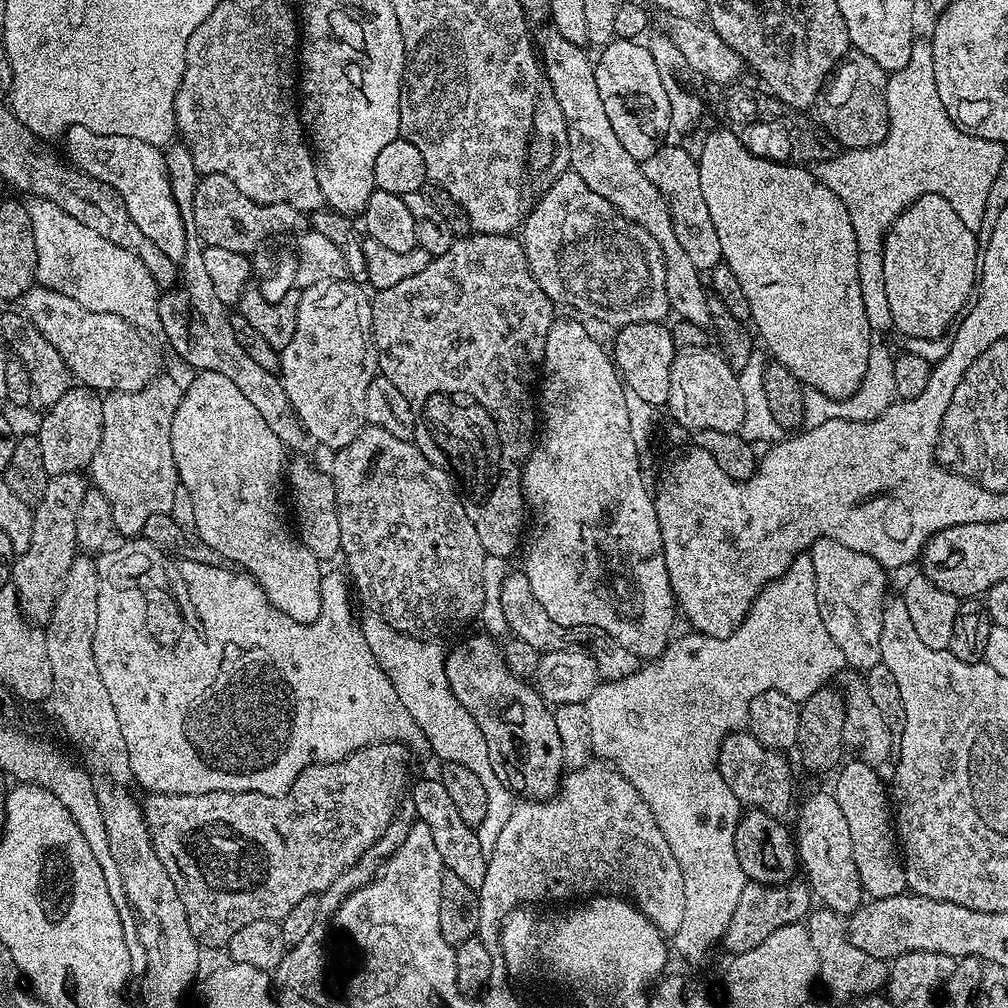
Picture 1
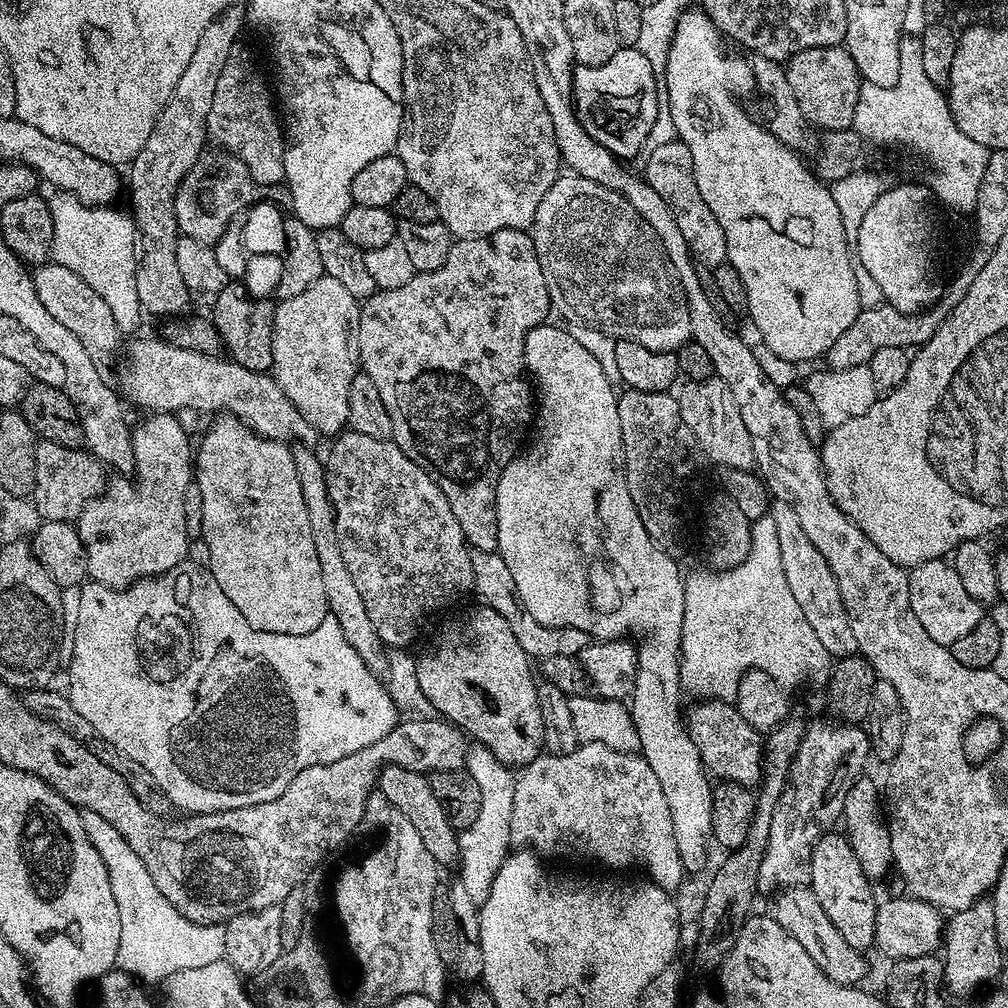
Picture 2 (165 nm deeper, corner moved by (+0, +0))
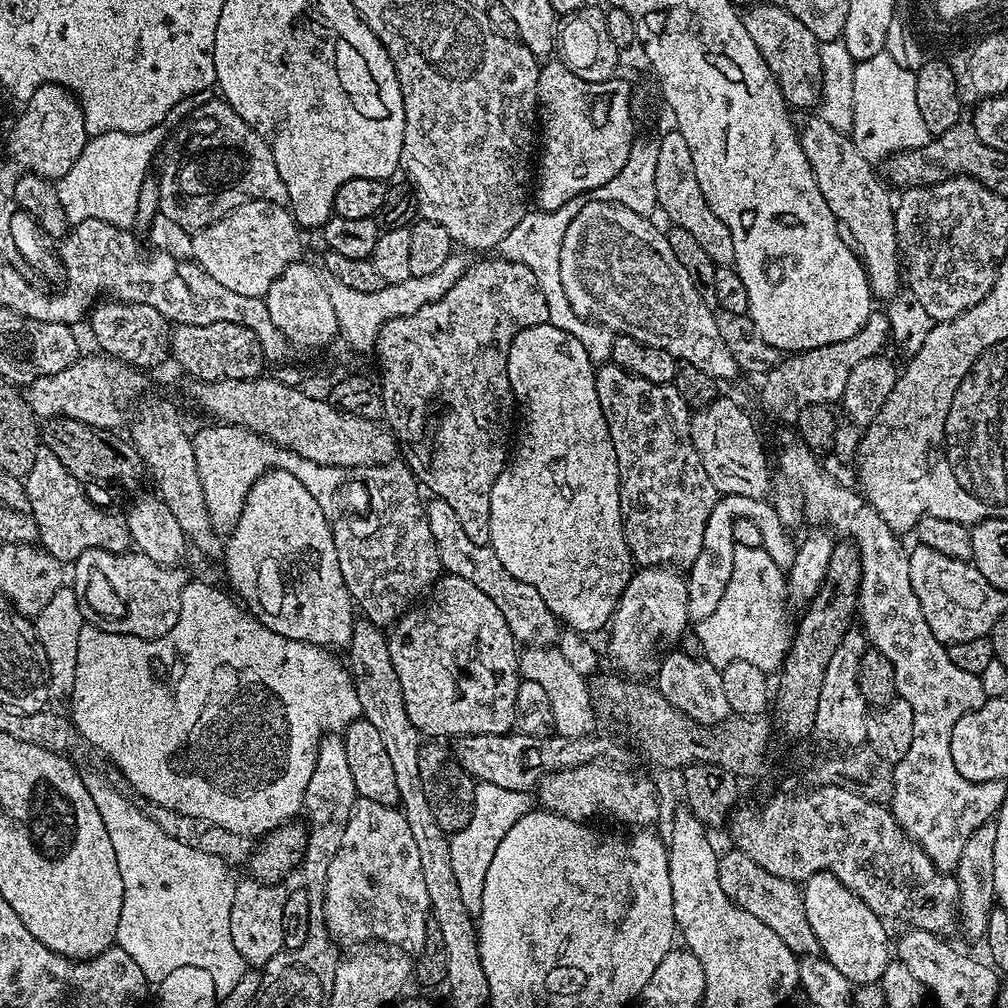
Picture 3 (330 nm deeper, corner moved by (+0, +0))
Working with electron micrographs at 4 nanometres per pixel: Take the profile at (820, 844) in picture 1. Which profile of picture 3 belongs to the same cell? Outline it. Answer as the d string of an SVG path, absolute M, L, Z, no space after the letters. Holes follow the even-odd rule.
M833 872L814 874L803 881L802 891L806 918L810 921L810 930L814 930L823 959L830 961L838 974L846 974L854 986L879 982L890 959L888 932L884 929L885 921L881 916L874 914L874 910L870 910L858 894L842 886Z

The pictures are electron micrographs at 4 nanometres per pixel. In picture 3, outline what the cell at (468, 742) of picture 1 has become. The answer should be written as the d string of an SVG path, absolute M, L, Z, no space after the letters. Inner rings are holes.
M477 783L474 790L474 814L468 827L451 833L450 864L454 866L454 880L458 882L458 894L462 898L462 906L474 918L479 917L484 901L484 883L486 870L490 870L490 862L494 858L494 850L498 850L498 842L506 838L510 826L518 822L518 818L530 811L529 793L518 790L506 790L503 786Z

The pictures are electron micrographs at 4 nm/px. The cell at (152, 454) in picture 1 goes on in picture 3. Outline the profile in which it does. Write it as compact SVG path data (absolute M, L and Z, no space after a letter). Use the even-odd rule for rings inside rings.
M101 548L86 550L74 562L70 572L70 584L75 589L78 606L81 608L84 624L93 624L114 634L133 636L143 640L157 640L164 636L178 622L178 614L182 606L182 590L186 577L176 566L165 566L150 558L140 555L135 550L127 552L107 552Z

